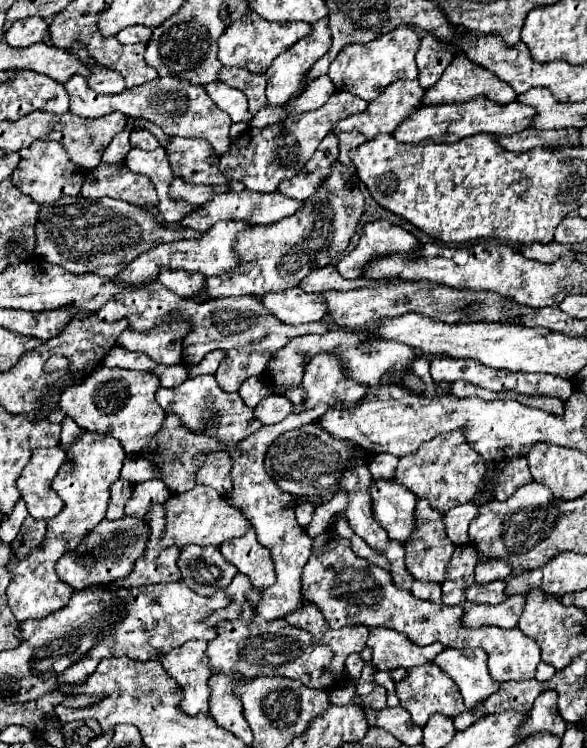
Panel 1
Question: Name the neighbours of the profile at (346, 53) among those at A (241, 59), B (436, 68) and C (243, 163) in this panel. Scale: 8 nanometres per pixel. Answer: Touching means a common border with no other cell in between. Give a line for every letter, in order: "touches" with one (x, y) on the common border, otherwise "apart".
A: apart
B: touches (416, 61)
C: touches (354, 94)

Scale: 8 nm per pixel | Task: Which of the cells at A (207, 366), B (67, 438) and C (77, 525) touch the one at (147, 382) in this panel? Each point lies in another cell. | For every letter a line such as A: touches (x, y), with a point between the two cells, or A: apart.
A: apart
B: touches (75, 422)
C: touches (110, 436)

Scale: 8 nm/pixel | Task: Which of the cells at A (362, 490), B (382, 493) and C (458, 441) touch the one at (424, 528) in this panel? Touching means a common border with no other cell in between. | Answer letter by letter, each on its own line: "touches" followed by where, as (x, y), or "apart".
A: touches (406, 565)
B: touches (417, 521)
C: touches (430, 506)

